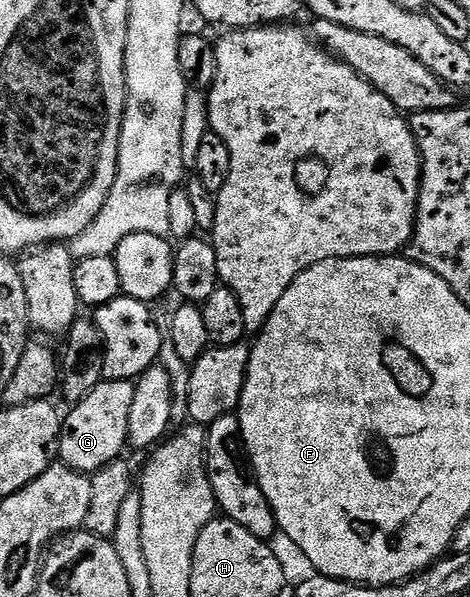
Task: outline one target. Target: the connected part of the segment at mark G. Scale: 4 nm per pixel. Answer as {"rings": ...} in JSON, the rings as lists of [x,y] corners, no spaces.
{"rings":[[[104,380],[99,383],[97,388],[93,388],[93,392],[89,392],[89,396],[85,396],[85,400],[74,403],[68,409],[71,411],[65,414],[59,431],[58,457],[61,459],[62,465],[69,466],[72,470],[78,470],[80,474],[91,476],[95,471],[118,459],[123,454],[123,449],[128,449],[129,408],[133,404],[134,391],[134,381],[117,380],[112,382]]]}

